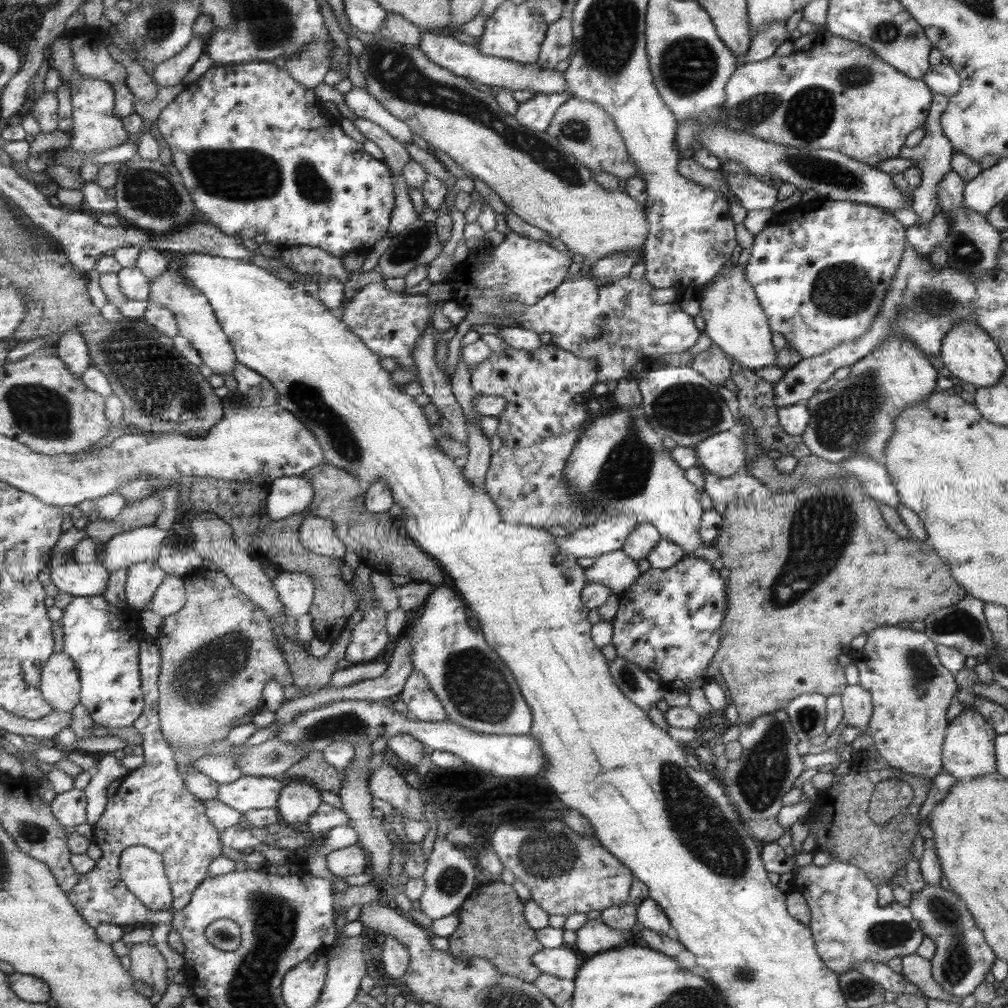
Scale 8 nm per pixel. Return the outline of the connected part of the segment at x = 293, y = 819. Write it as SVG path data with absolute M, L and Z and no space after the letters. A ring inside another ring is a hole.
M292 779L282 789L276 809L283 825L300 829L307 825L308 819L318 810L321 802L321 792L311 783Z

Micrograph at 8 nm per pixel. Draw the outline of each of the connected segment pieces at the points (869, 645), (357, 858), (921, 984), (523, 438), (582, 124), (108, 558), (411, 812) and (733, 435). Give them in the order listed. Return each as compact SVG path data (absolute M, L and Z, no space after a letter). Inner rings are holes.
M896 625L884 626L868 633L867 643L856 653L855 659L860 675L859 686L864 687L873 696L873 717L868 728L873 740L872 746L891 767L931 780L944 767L942 746L945 745L946 729L949 728L947 711L960 688L956 676L942 664L937 654L937 645L924 631L900 628Z
M359 843L330 852L326 856L326 866L332 874L340 877L370 873L369 855Z
M917 953L904 956L902 958L903 971L902 976L915 984L925 998L939 998L950 1002L959 1002L960 998L955 998L948 994L934 979L931 971L931 963L918 956Z
M542 345L534 350L506 347L503 353L490 353L471 370L475 394L501 396L505 407L498 417L497 434L506 448L524 448L551 436L582 431L588 422L588 410L574 406L574 396L596 384L597 364L570 351Z
M576 97L566 99L554 113L545 131L557 138L558 142L566 147L574 158L589 167L594 174L607 172L624 180L639 176L639 170L631 159L625 138L622 137L618 126L606 110L593 102Z
M142 526L130 532L116 535L103 546L101 562L110 572L126 570L139 562L155 561L160 546L171 531L163 531L155 526Z
M394 768L376 769L369 779L368 792L374 798L389 802L394 809L402 810L402 818L430 824L424 817L420 792L404 784L404 778Z
M737 427L715 434L694 447L698 466L718 478L732 477L744 466L747 445Z

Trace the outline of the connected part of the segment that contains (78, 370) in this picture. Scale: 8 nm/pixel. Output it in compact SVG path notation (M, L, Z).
M78 329L64 335L64 339L58 343L58 354L60 358L65 359L69 369L77 376L84 377L86 371L93 366L88 341Z

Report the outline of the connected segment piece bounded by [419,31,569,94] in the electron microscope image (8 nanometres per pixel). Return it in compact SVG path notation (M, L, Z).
M423 31L421 34L421 41L419 42L419 46L425 52L426 56L430 58L430 60L436 63L438 66L441 66L446 70L451 70L454 74L460 75L464 78L470 78L470 80L473 80L473 82L477 84L486 84L486 86L491 87L499 86L500 88L506 88L512 91L532 90L532 92L535 92L535 94L560 94L561 92L568 92L569 90L569 86L565 81L565 74L563 73L563 71L559 71L558 69L543 69L541 66L538 66L537 63L534 63L533 65L527 65L526 63L514 62L507 58L500 58L498 55L487 55L486 53L483 53L476 45L469 45L462 43L461 41L458 41L457 39L452 37L452 35L449 32L443 35L442 33L431 33L430 31Z

